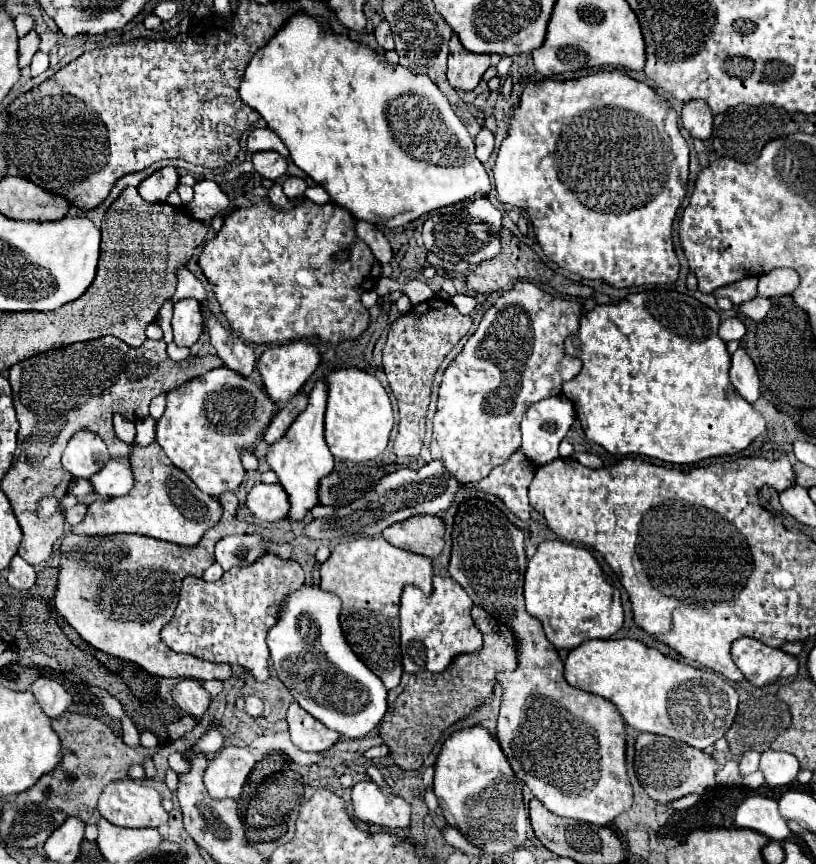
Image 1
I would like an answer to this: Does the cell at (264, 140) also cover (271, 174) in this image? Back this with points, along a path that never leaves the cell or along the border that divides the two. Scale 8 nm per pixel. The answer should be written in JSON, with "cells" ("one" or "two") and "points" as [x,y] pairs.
{"cells":"two","points":[[251,155],[254,155],[256,152],[272,151],[277,152],[278,154],[280,154],[280,156],[283,156],[286,159]]}

